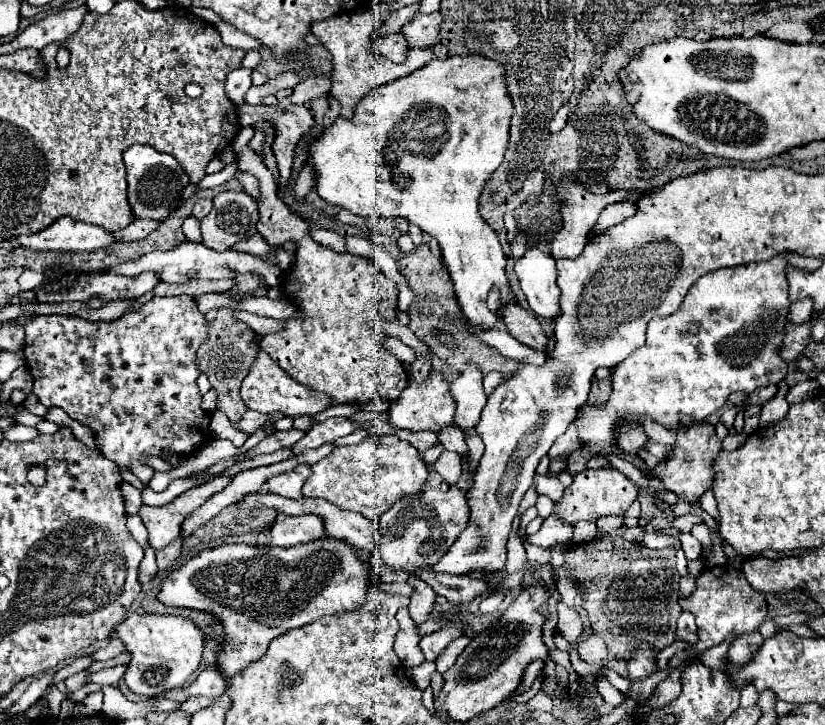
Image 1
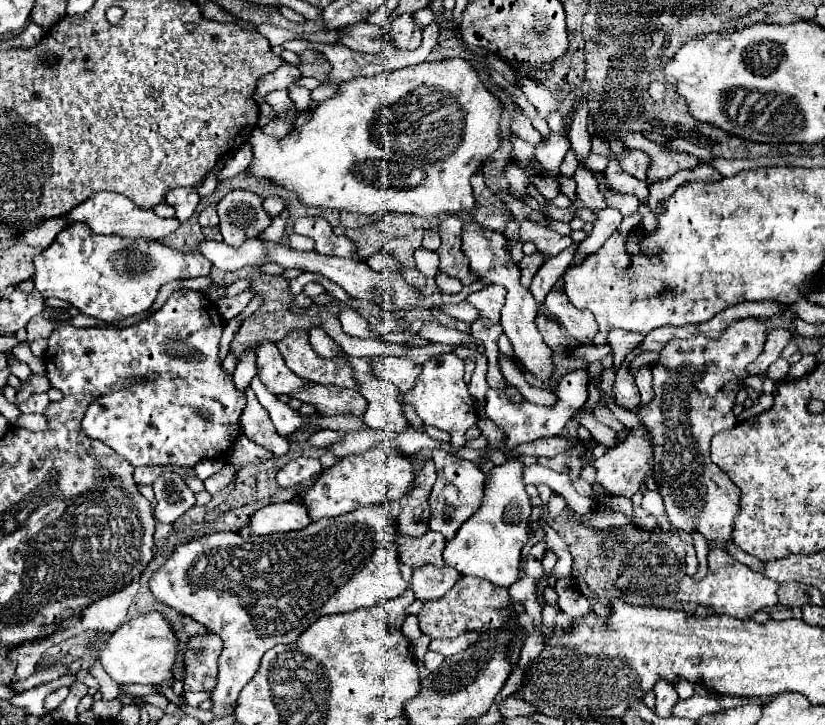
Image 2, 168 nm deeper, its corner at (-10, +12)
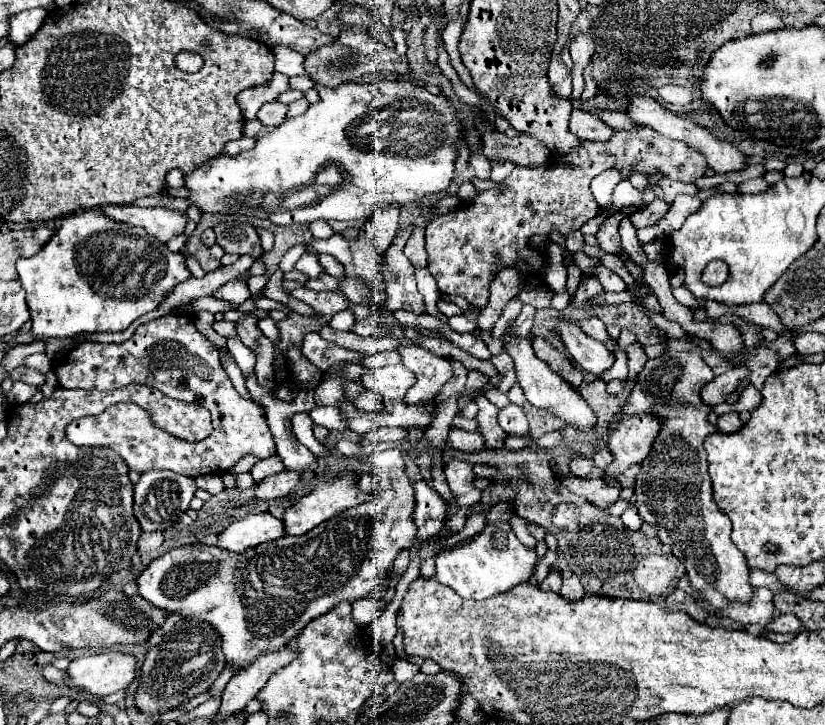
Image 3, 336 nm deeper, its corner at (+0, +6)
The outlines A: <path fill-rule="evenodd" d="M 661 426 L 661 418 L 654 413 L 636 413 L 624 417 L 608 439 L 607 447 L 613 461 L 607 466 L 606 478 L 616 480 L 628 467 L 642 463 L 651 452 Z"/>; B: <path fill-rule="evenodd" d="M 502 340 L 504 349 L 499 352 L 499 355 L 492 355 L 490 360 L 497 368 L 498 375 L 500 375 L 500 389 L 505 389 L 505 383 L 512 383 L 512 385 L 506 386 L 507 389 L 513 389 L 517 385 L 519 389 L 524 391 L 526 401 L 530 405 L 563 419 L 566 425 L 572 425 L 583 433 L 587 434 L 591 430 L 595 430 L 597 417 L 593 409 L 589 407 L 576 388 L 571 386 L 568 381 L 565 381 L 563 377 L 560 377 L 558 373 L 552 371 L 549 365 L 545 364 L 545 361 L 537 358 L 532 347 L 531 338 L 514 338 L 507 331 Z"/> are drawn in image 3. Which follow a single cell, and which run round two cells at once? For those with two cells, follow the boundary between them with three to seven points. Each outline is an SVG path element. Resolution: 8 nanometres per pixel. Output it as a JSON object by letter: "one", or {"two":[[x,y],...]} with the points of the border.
{"A":"one","B":{"two":[[504,349],[513,361],[516,384]]}}

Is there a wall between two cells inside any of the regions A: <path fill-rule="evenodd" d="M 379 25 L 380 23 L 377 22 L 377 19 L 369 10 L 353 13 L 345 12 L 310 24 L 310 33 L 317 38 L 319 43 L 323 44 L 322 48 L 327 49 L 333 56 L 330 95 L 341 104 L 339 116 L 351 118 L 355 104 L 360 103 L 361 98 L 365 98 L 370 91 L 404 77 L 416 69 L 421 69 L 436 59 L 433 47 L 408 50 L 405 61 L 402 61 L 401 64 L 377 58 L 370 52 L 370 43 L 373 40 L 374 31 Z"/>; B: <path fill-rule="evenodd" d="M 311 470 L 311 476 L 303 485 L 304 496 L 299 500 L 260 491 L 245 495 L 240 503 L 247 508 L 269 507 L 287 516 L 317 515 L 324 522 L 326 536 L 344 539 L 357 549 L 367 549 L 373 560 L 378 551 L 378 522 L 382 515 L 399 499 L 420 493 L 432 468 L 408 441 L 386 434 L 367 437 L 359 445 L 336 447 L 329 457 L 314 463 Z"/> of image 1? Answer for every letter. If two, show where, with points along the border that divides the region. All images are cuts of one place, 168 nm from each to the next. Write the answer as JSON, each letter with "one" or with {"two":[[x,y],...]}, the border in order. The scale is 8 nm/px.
{"A":"one","B":{"two":[[303,496],[321,498],[340,509],[362,514],[369,520],[377,523]]}}

